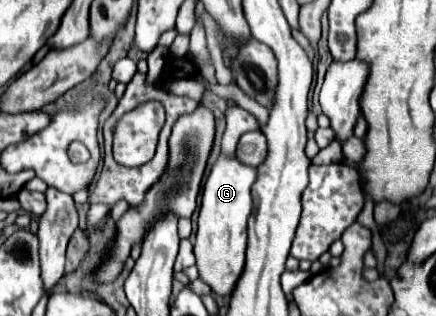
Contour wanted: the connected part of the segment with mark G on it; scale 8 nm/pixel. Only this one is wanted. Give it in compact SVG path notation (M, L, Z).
M235 156L219 160L213 164L211 174L203 188L203 202L199 212L199 228L195 240L195 258L199 278L209 284L211 292L217 296L233 294L233 282L245 266L245 246L247 246L247 220L253 208L251 186L257 178L257 168L241 164Z

